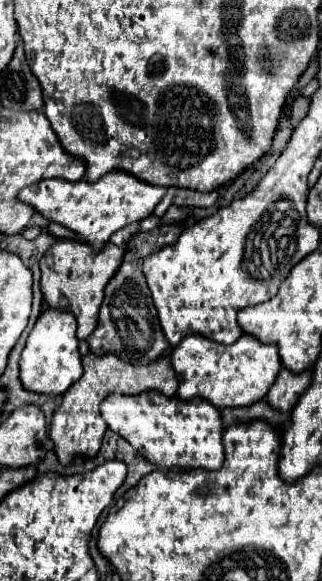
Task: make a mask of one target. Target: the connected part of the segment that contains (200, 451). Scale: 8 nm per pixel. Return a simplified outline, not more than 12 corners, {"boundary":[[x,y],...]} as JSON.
{"boundary":[[110,393],[108,427],[150,463],[220,469],[220,409]]}

